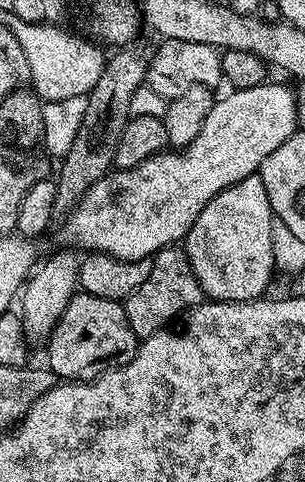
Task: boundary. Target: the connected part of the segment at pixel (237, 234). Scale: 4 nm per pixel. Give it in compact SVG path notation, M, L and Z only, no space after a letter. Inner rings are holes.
M260 173L247 176L239 180L239 184L231 184L203 212L199 212L199 220L191 224L185 233L183 249L187 260L191 260L191 268L195 280L199 280L202 295L214 302L254 302L266 293L269 281L275 275L271 248L271 226L273 222L273 209L267 200L267 188L263 188Z

